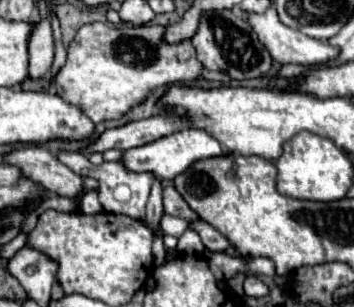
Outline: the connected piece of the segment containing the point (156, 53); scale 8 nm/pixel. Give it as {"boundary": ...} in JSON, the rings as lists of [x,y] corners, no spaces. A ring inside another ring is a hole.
{"boundary":[[[90,23],[82,25],[76,31],[76,37],[68,45],[68,57],[64,67],[56,73],[52,85],[56,87],[56,95],[62,97],[70,105],[78,105],[86,117],[94,123],[104,119],[122,117],[132,105],[138,105],[146,99],[146,95],[156,87],[166,87],[170,83],[188,83],[200,77],[202,65],[196,59],[194,47],[190,41],[182,41],[178,45],[170,45],[162,41],[164,27],[160,25],[142,25],[142,27],[114,27],[108,23]]]}

